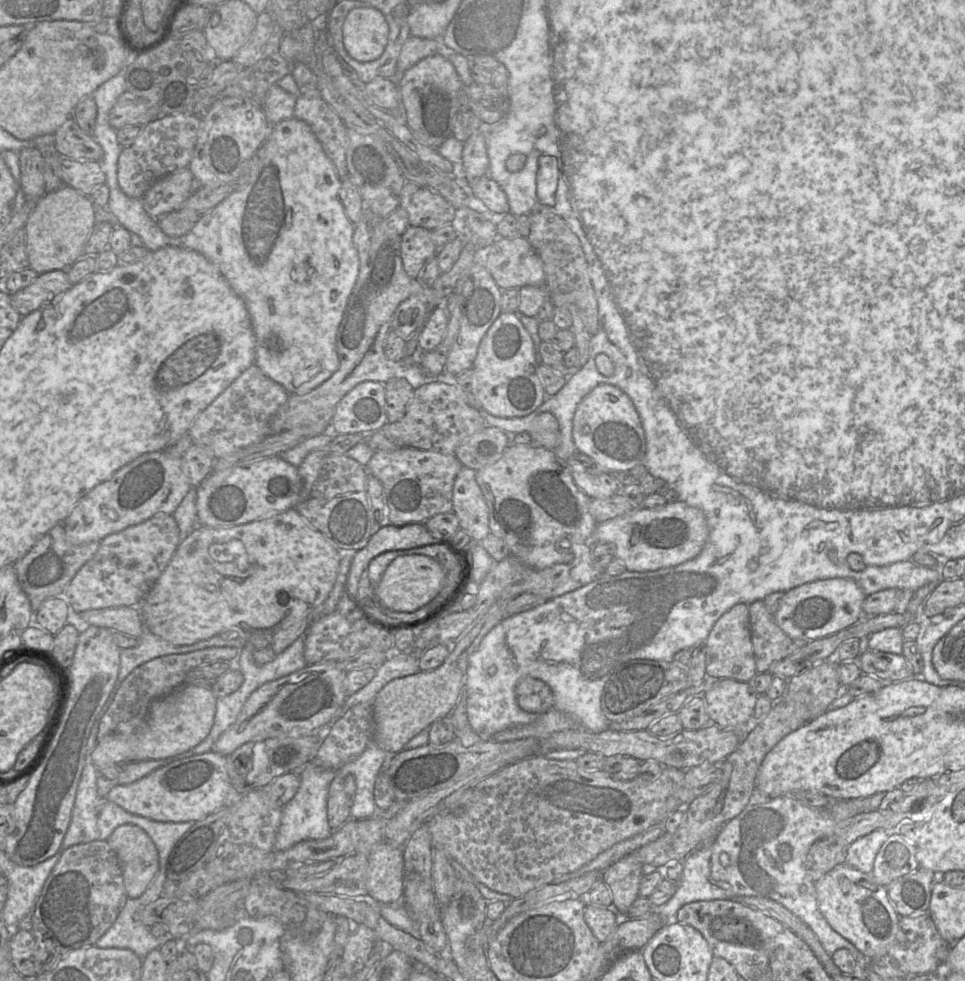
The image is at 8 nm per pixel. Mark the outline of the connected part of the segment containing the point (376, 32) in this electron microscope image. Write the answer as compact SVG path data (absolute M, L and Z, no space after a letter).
M372 7L353 8L343 27L343 43L348 54L358 62L371 62L384 52L389 27L383 14Z

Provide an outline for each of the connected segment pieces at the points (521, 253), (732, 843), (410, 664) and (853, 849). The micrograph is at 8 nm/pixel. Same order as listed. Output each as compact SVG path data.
M498 237L488 249L485 267L500 289L545 286L543 264L526 237Z
M877 793L867 798L835 801L830 810L810 808L791 795L772 798L764 803L749 804L739 816L723 826L708 848L695 850L683 861L684 873L676 893L666 904L654 910L658 911L666 925L675 922L678 911L689 903L738 897L765 898L779 903L806 923L816 934L827 954L832 955L841 948L858 951L853 944L831 928L819 911L815 883L806 871L805 861L815 842L833 837L839 822L858 814L877 811L885 794Z
M391 652L388 658L376 668L374 678L363 688L348 695L342 711L361 704L373 703L379 691L390 681L420 672L418 656L412 652Z
M897 829L875 831L855 841L847 848L846 864L862 873L870 874L878 851L893 834L898 834Z

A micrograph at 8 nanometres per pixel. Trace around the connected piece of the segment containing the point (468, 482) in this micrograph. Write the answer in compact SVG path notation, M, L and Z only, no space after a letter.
M462 467L453 485L453 512L460 529L472 540L481 542L489 533L489 510L476 481L476 471Z

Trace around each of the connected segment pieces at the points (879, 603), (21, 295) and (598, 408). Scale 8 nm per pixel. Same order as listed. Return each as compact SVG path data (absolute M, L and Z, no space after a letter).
M888 588L867 596L862 605L864 617L878 616L894 612L906 612L907 604L915 591Z
M52 270L38 275L29 286L11 294L11 305L21 316L26 316L71 287L68 270Z
M599 384L580 401L572 435L577 453L589 456L604 468L625 471L644 464L646 438L640 415L629 396L617 386Z

